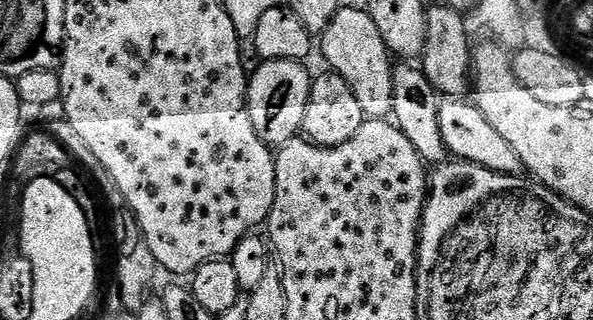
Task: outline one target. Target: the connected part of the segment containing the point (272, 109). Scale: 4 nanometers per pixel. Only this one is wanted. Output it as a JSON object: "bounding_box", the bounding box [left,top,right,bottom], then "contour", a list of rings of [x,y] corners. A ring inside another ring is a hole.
{"bounding_box":[247,58,311,148],"contour":[[[291,58],[265,60],[258,65],[247,82],[247,105],[255,132],[270,148],[282,146],[287,140],[301,134],[303,112],[307,108],[311,74],[305,71],[306,63]]]}

